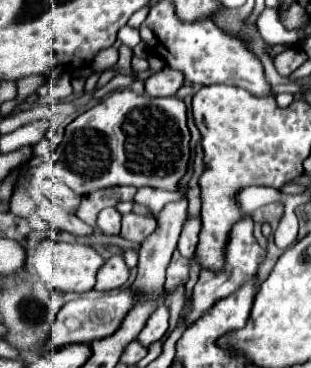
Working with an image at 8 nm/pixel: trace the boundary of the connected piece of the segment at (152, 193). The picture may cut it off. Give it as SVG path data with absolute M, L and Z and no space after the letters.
M140 188L134 196L134 202L150 208L152 216L158 216L158 212L162 212L162 208L174 200L182 200L186 198L184 192L168 192L168 190L160 190L160 188Z

